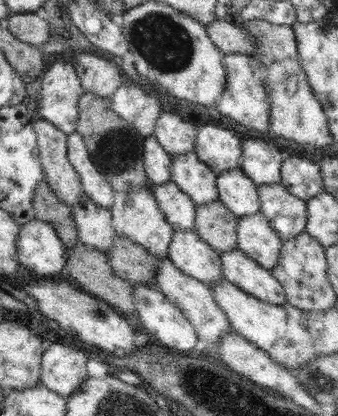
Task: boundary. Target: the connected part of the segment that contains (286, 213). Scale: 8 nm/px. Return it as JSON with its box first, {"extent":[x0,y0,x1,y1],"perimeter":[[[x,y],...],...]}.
{"extent":[256,183,307,240],"perimeter":[[[279,183],[260,185],[256,188],[262,213],[269,219],[275,234],[281,240],[298,237],[307,222],[307,210],[304,210],[304,202],[298,200],[295,195],[289,192]]]}

